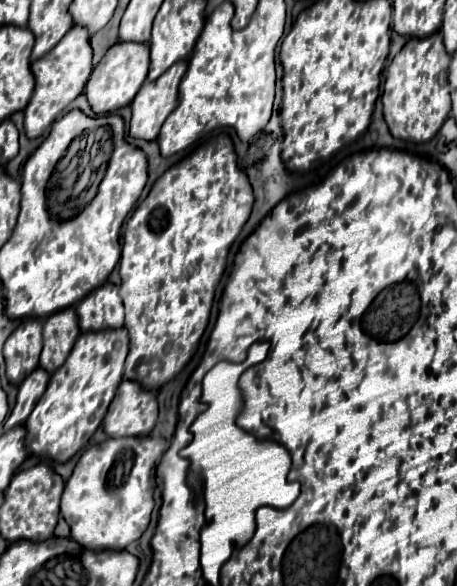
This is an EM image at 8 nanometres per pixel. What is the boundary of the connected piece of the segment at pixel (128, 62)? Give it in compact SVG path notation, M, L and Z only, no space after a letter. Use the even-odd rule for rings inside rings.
M118 41L116 45L112 45L106 51L106 55L102 57L102 61L94 67L90 79L88 79L86 87L84 87L84 93L88 97L88 103L90 103L92 111L102 115L102 113L112 113L112 111L116 111L120 107L130 105L134 95L138 93L138 89L146 81L148 65L150 65L150 49L148 49L146 43Z

